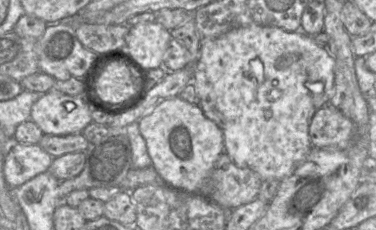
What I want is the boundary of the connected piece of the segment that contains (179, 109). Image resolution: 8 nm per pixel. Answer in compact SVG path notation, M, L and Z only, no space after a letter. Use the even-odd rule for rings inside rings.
M179 96L168 98L138 120L148 154L162 181L177 190L204 193L205 179L224 152L224 137L220 127L207 118L199 105Z

